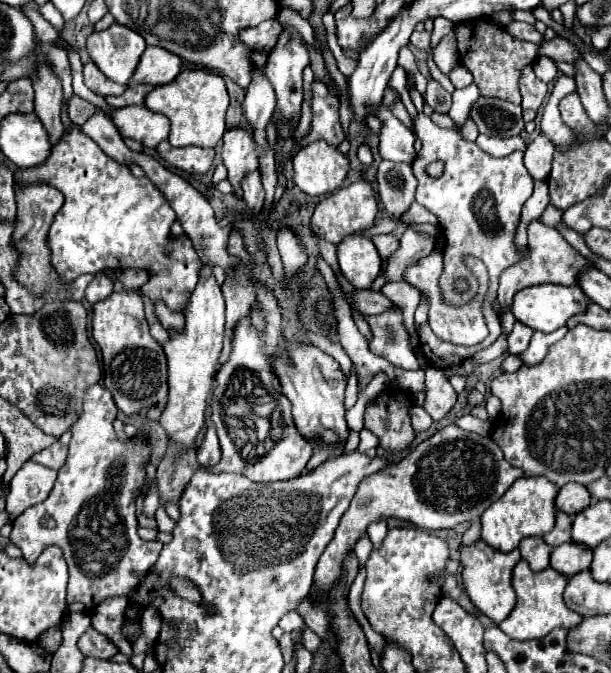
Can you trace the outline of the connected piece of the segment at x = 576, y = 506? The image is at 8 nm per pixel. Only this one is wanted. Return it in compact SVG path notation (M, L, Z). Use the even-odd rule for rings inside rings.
M568 483L564 487L560 487L558 495L556 495L556 509L568 513L570 517L580 513L584 507L590 505L590 495L588 489L580 483Z

